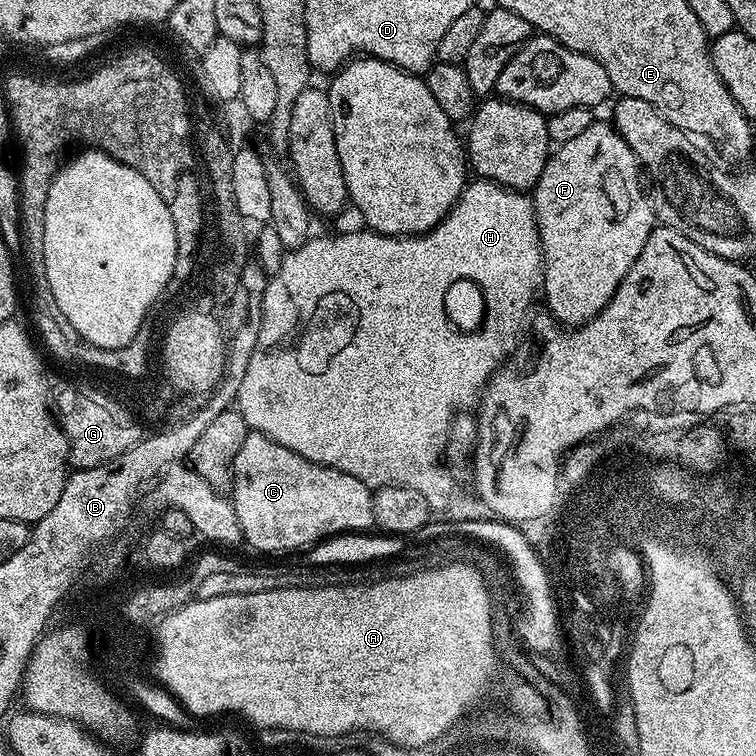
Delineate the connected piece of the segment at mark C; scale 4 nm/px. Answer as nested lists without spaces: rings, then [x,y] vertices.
[[[252,436],[252,440],[242,442],[238,458],[234,458],[230,499],[243,543],[260,552],[292,552],[295,548],[307,550],[340,533],[367,533],[376,522],[372,493],[373,489],[358,478],[337,468],[310,462],[286,446],[276,448],[276,444],[260,440],[260,436]]]

